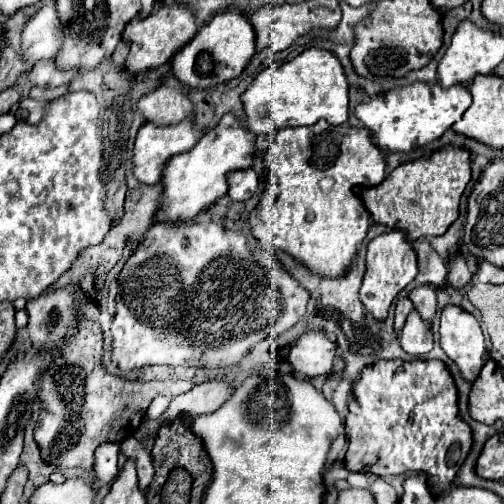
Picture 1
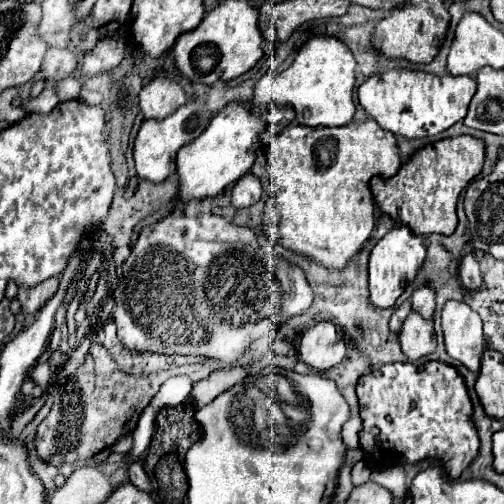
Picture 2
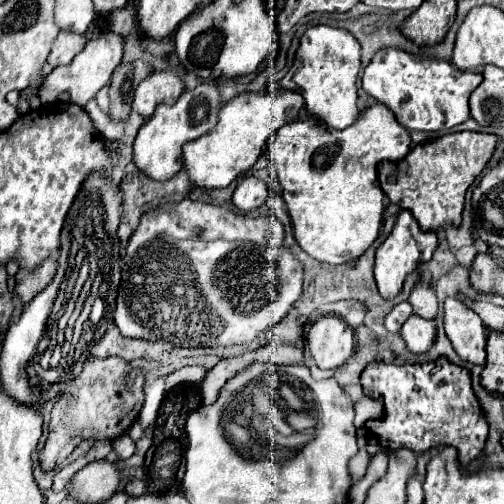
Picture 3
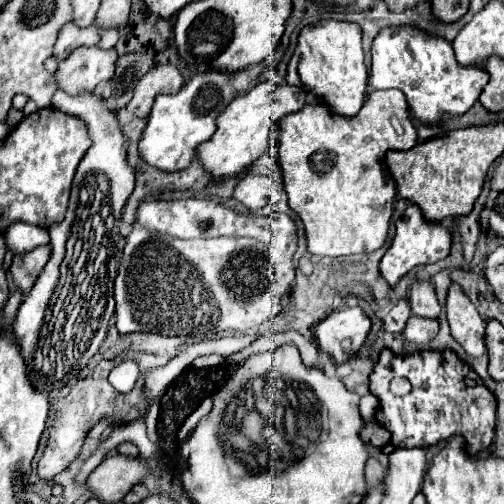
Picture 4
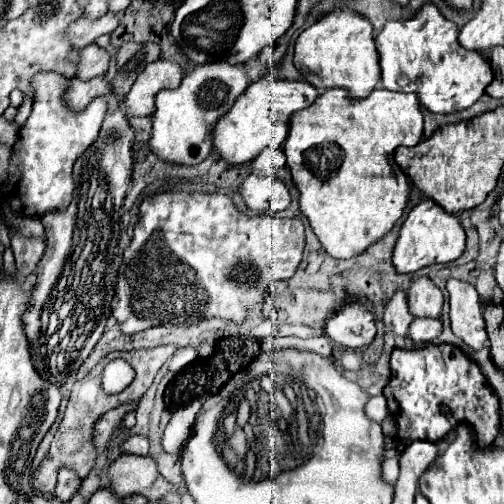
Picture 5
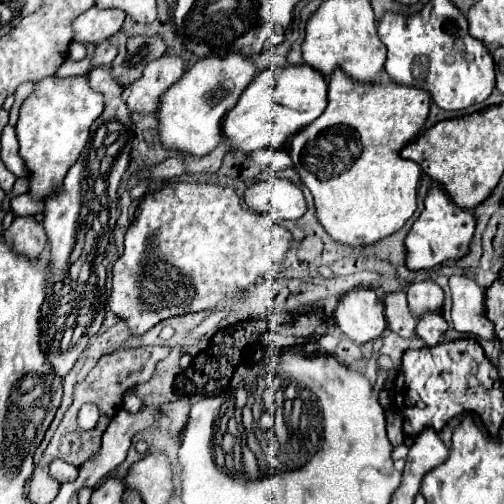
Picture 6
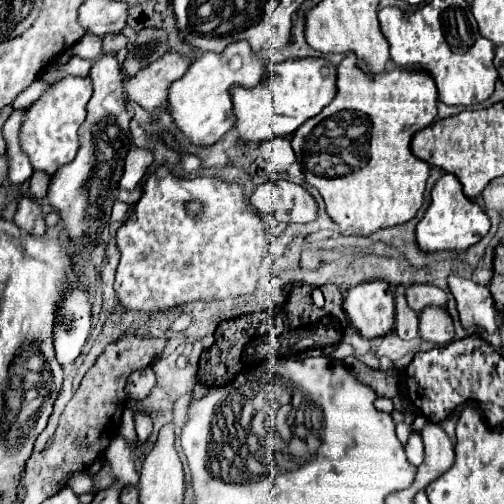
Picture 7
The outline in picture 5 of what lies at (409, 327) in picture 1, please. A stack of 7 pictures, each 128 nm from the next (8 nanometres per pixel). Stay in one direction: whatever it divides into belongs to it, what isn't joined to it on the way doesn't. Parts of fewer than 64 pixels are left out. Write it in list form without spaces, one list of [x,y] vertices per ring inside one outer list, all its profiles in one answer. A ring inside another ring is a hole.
[[[414,318],[408,336],[416,346],[426,346],[438,338],[442,332],[442,322],[438,318]]]

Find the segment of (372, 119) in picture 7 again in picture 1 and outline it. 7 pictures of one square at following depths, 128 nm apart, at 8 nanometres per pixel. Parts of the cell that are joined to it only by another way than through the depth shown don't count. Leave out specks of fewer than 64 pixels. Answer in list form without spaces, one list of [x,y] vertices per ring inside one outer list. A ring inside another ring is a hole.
[[[320,120],[308,128],[286,128],[276,132],[264,153],[264,164],[266,172],[270,173],[266,182],[266,196],[274,204],[260,208],[260,218],[264,224],[254,224],[250,218],[252,234],[258,244],[264,250],[284,250],[320,276],[334,278],[342,274],[350,266],[358,244],[366,238],[370,228],[370,214],[360,196],[354,192],[354,186],[374,186],[386,178],[386,152],[372,142],[368,128],[354,128],[348,124],[332,126],[326,120]]]

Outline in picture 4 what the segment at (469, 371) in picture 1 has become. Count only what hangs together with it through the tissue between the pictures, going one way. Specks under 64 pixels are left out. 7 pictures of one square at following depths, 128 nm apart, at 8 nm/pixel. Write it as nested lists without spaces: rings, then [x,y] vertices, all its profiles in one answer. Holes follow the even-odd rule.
[[[452,282],[448,290],[446,314],[448,314],[450,332],[460,342],[460,346],[474,358],[482,356],[486,352],[486,342],[484,342],[486,322],[482,320],[472,300],[456,282]]]

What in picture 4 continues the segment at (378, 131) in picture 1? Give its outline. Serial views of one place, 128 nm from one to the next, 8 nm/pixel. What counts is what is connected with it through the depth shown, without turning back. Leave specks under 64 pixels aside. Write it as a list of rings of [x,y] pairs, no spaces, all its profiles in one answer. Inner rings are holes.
[[[418,26],[384,28],[372,44],[372,66],[368,84],[376,90],[400,88],[406,94],[410,112],[424,124],[440,124],[450,116],[460,116],[478,100],[488,72],[480,66],[462,66],[456,62],[452,44]]]

